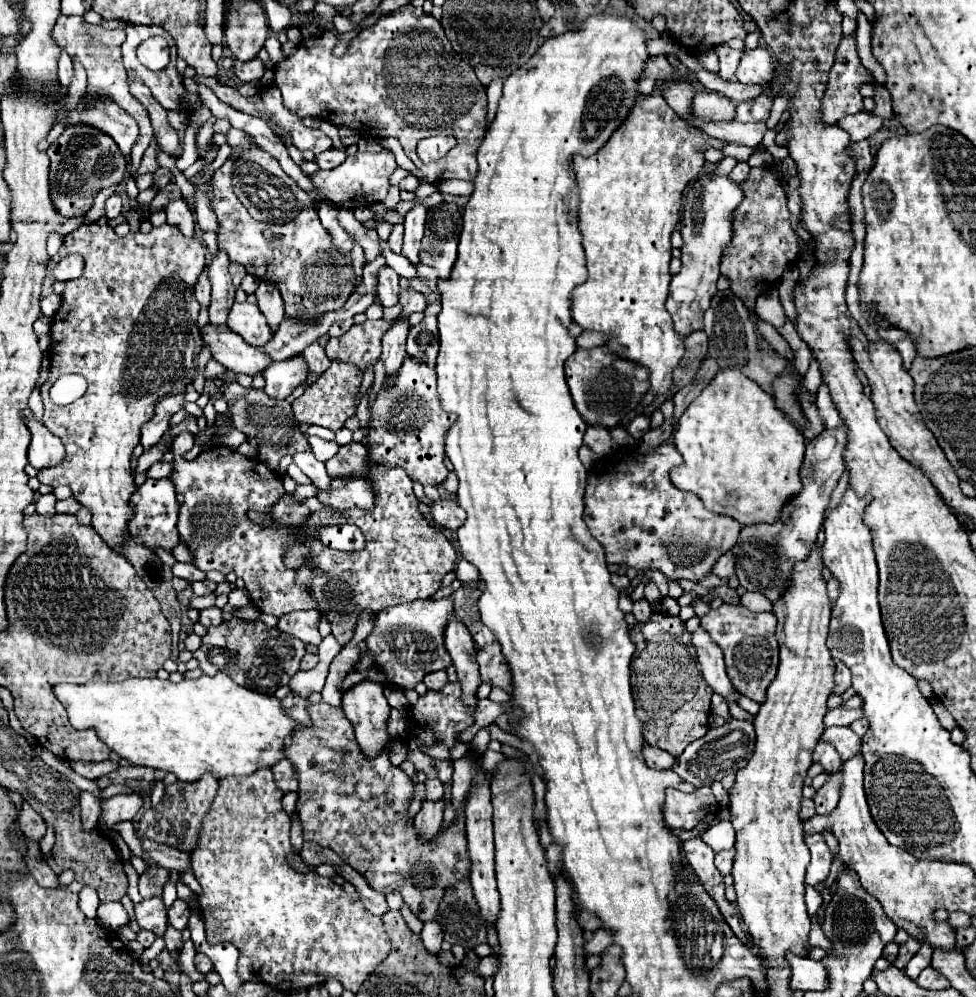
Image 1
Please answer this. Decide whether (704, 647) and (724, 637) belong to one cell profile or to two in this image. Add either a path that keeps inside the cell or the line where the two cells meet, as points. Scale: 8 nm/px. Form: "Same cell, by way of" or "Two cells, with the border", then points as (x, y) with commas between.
Two cells, with the border (701, 626), (722, 649), (727, 675), (740, 695)

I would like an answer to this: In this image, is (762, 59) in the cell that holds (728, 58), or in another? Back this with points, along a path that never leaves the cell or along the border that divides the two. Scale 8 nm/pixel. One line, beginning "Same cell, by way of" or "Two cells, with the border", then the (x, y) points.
Two cells, with the border (734, 79), (735, 71), (737, 70), (739, 63), (741, 62), (741, 57), (743, 56), (744, 50)

